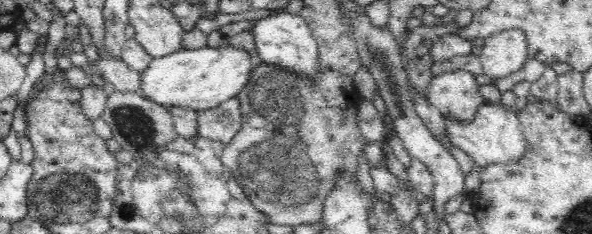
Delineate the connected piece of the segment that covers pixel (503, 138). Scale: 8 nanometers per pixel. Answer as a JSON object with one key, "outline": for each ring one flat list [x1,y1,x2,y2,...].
{"outline":[[485,101,483,105,479,105,477,115,471,123,460,123,460,121,445,117,445,128,447,128,451,143,471,155,476,166,485,167,495,163,513,163,525,155,525,147,527,147,523,128,521,128,521,120,517,115,516,112,502,106,491,105]]}

